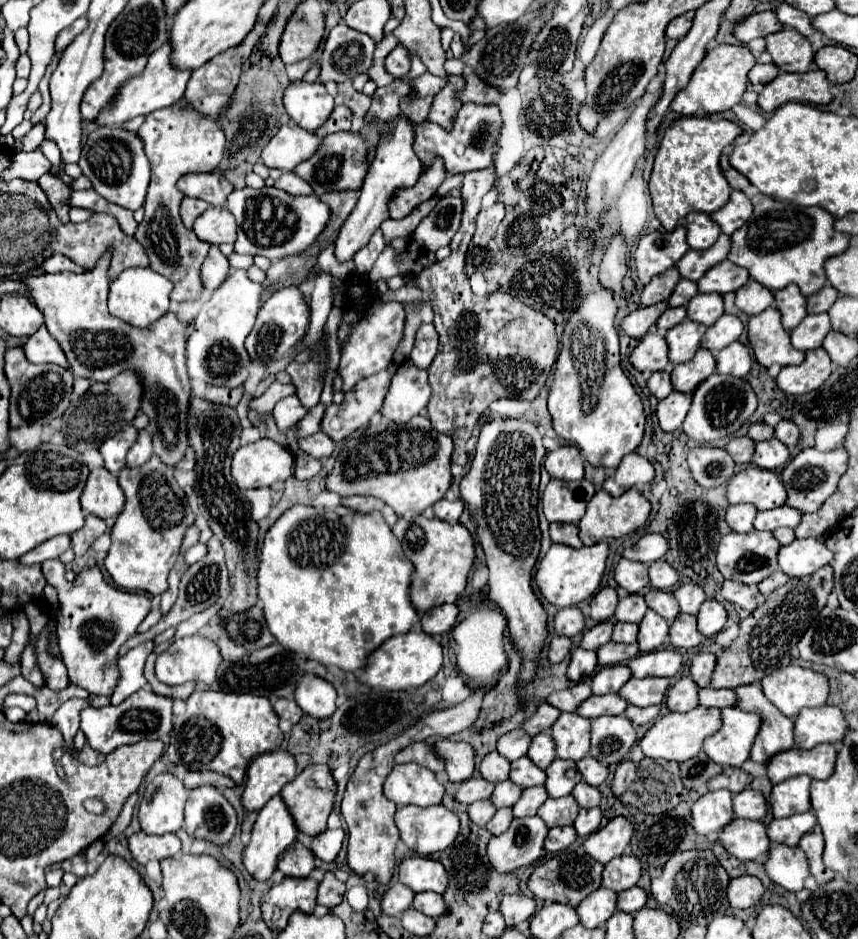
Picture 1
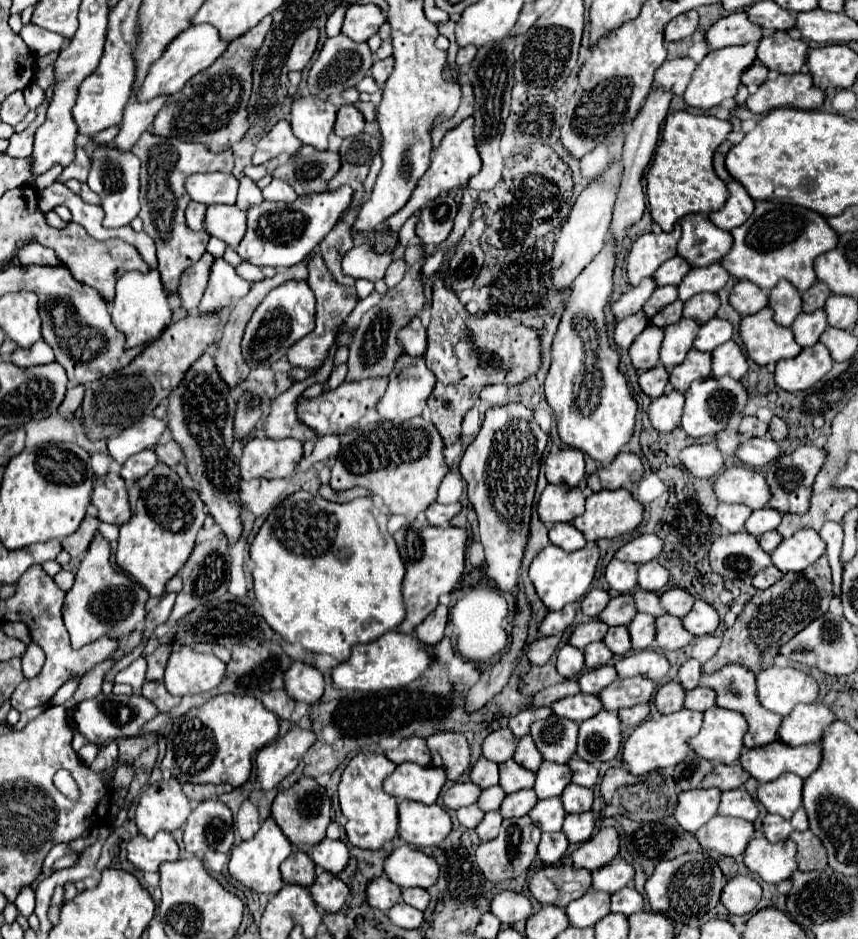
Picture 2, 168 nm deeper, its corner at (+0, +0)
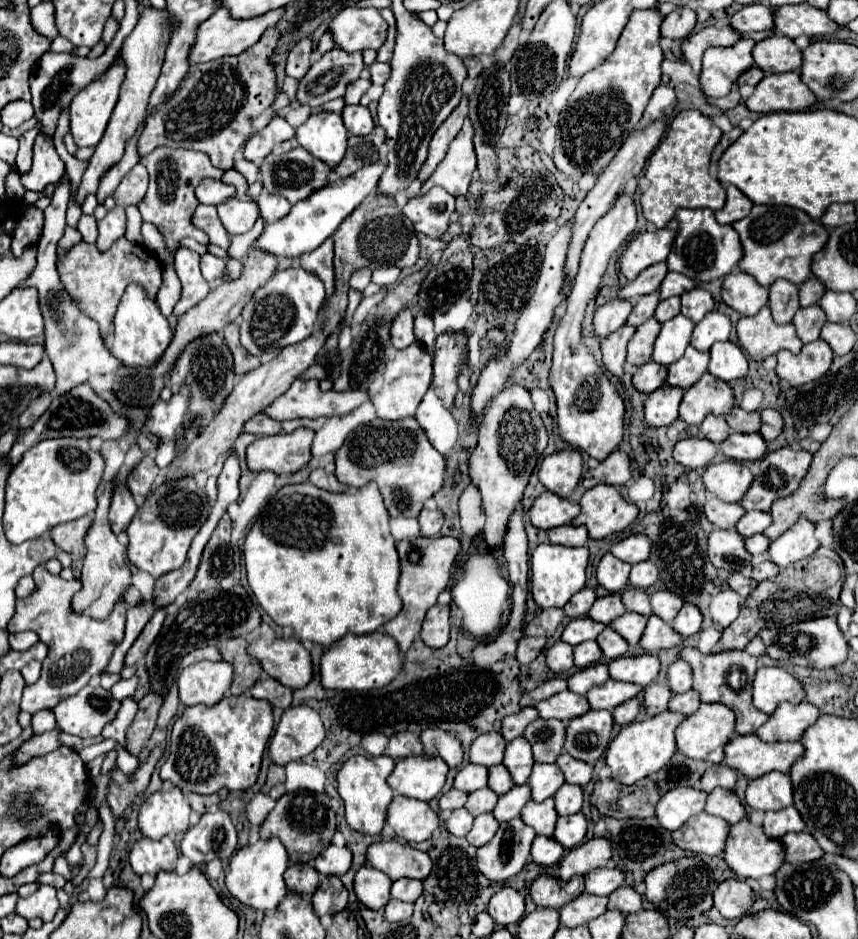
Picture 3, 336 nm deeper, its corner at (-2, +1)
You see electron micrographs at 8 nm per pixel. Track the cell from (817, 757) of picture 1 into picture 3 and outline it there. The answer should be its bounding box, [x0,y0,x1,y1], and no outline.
[723,734,803,778]

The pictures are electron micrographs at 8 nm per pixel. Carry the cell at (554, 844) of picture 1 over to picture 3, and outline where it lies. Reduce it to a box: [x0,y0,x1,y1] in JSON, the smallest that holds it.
[531,836,563,866]

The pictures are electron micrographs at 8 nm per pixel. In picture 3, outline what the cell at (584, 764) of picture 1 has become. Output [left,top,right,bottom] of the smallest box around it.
[555,754,593,786]

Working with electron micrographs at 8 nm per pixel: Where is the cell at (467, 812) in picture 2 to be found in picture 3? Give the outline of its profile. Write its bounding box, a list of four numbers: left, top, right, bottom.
[443,808,473,836]

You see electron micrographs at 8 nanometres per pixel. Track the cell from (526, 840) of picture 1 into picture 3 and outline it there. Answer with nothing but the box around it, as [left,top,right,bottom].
[477,818,535,882]

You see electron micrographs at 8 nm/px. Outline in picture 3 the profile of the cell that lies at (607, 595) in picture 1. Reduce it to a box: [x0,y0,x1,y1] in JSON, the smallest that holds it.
[563,588,597,618]

